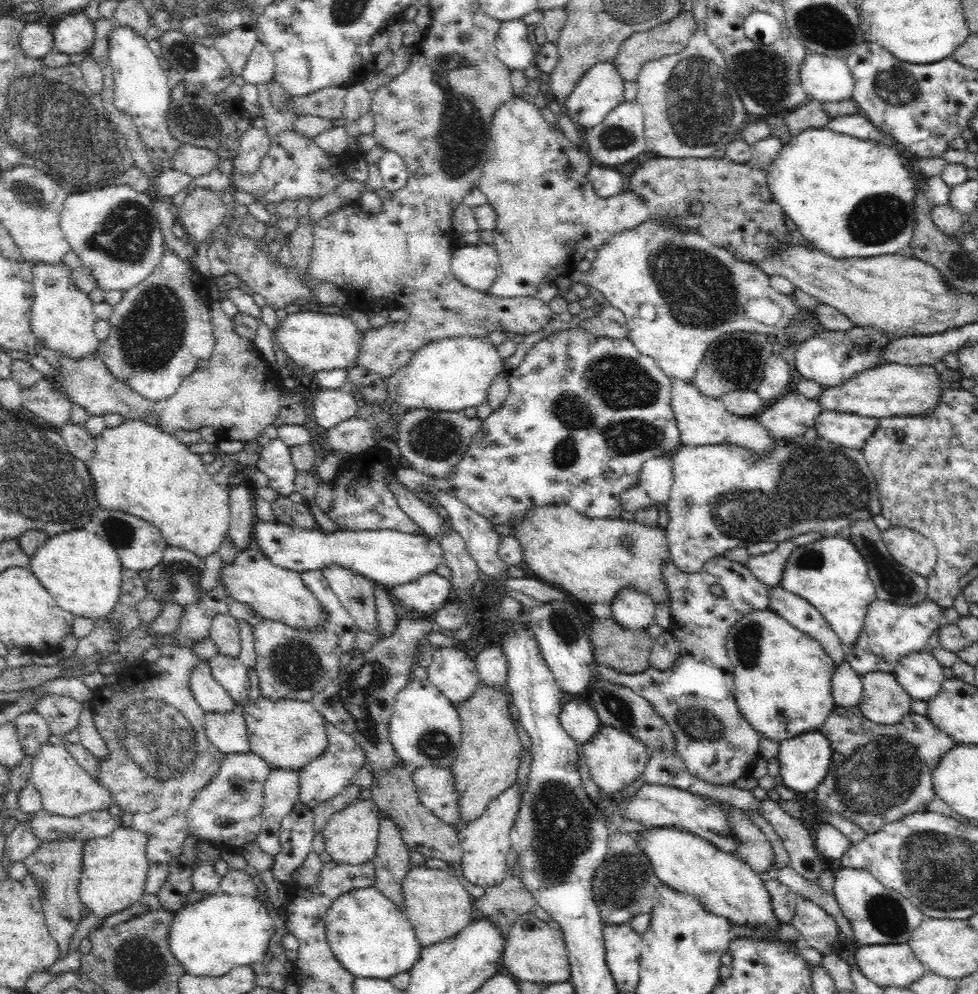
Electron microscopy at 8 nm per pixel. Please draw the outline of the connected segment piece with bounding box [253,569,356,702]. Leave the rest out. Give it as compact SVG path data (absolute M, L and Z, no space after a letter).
M309 570L301 573L301 577L304 584L316 595L321 609L325 610L325 626L299 631L268 619L253 626L257 656L255 669L259 676L261 695L273 701L290 698L308 702L339 675L340 656L355 647L355 622L348 617L322 571Z

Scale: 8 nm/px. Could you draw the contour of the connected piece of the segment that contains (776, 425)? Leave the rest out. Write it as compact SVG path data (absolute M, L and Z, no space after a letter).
M790 392L780 397L756 419L776 440L795 439L813 428L816 417L821 413L819 402Z

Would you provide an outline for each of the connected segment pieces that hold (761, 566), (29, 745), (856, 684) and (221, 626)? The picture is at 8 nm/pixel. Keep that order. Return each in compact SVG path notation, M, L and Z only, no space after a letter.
M788 539L778 543L776 550L772 552L760 556L749 555L748 560L743 565L748 567L756 579L763 582L768 588L778 586L782 580L784 562L786 562L786 558L794 546L794 541Z
M35 711L18 714L14 718L14 727L22 751L34 758L40 748L49 742L50 731L46 721Z
M844 661L835 667L831 678L831 695L836 707L857 706L862 698L861 675Z
M229 613L214 617L209 636L216 643L219 653L236 658L241 651L238 621Z

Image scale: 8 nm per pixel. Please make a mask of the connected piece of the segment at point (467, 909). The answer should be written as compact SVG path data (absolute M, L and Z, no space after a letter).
M410 864L403 880L403 895L404 910L402 912L413 926L416 939L422 948L453 938L472 920L473 897L466 891L457 874L452 870L446 872L438 868L428 867L426 864Z

